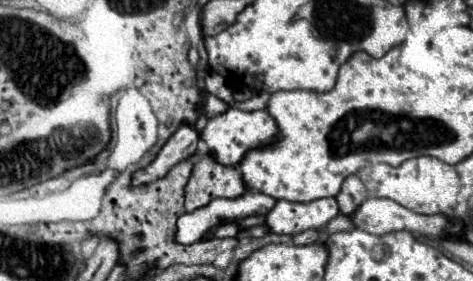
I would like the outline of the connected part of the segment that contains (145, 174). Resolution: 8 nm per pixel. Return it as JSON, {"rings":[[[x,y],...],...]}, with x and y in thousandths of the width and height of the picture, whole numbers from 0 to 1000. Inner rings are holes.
{"rings":[[[385,445],[364,495],[342,523],[342,537],[334,544],[330,573],[321,587],[313,587],[309,601],[292,609],[283,623],[283,658],[304,658],[304,651],[321,651],[338,630],[347,630],[355,616],[359,594],[368,594],[372,580],[402,566],[414,544],[423,502],[423,466],[410,445]]]}

